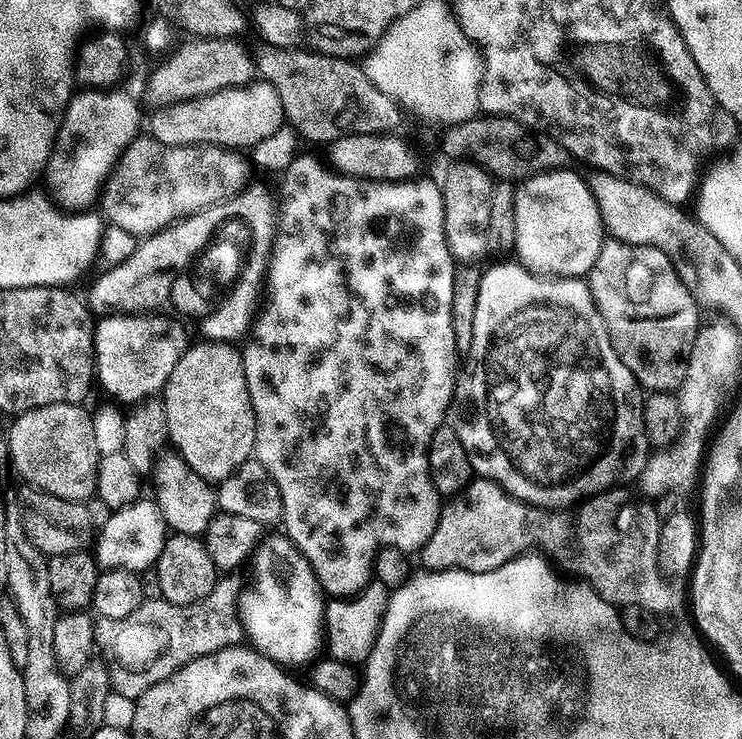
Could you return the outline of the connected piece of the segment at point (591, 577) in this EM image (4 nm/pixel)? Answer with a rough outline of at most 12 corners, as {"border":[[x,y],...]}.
{"border":[[493,480],[443,501],[419,567],[537,552],[617,609],[663,613],[661,515],[626,493],[535,508]]}

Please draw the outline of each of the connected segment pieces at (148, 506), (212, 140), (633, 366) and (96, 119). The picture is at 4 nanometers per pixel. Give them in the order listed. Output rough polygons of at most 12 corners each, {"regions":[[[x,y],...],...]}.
{"regions":[[[155,499],[115,509],[94,540],[104,570],[143,574],[169,535]],[[262,79],[153,111],[166,146],[252,150],[286,124]],[[605,239],[586,283],[631,379],[675,389],[702,309],[654,246]],[[80,90],[42,176],[61,209],[99,201],[142,132],[124,90]]]}

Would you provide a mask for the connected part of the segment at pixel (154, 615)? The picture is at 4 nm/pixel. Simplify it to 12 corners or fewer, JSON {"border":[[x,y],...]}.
{"border":[[236,578],[198,602],[97,619],[112,691],[136,701],[245,639]]}

